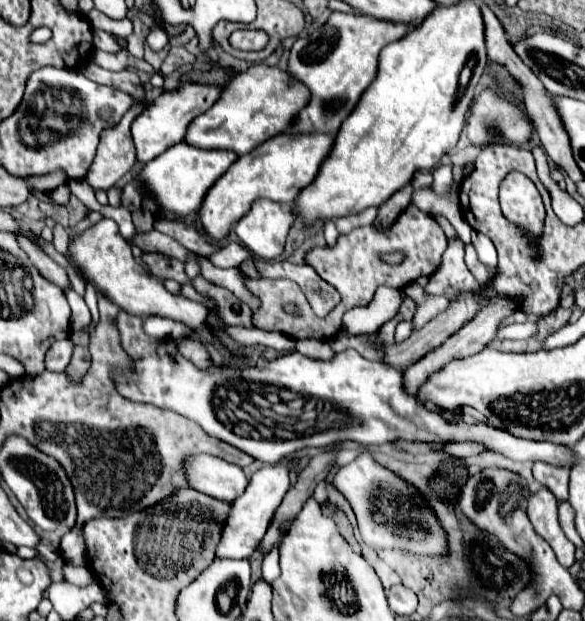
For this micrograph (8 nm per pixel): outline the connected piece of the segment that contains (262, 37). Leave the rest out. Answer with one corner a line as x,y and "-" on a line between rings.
235,30
231,34
231,46
239,50
261,50
269,42
269,34
261,30

